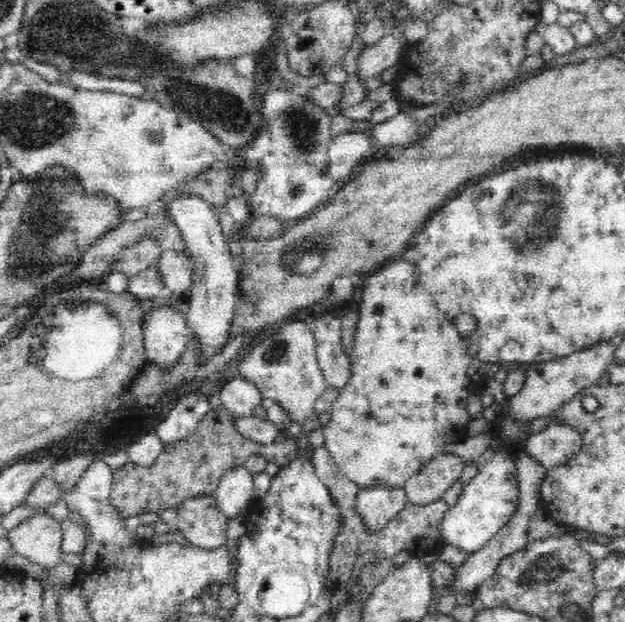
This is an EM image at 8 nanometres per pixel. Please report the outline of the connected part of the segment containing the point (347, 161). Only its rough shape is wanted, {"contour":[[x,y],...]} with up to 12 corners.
{"contour":[[364,132],[334,136],[328,147],[334,182],[352,179],[371,138]]}

